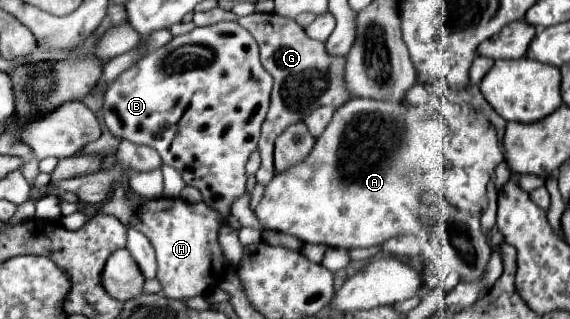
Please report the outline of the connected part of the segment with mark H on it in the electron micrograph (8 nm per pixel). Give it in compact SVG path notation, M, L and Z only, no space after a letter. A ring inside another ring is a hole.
M132 197L136 203L136 219L132 219L132 227L142 231L158 257L158 279L162 283L162 293L174 299L190 299L196 295L204 295L206 289L214 287L224 273L224 253L218 243L218 231L224 225L224 217L208 207L206 203L188 203L184 199L140 199Z

